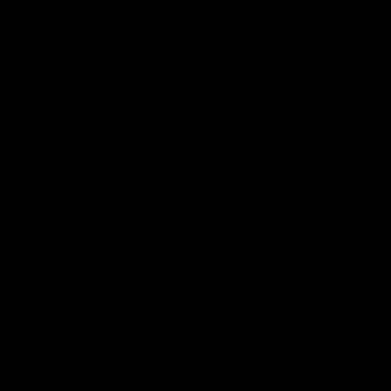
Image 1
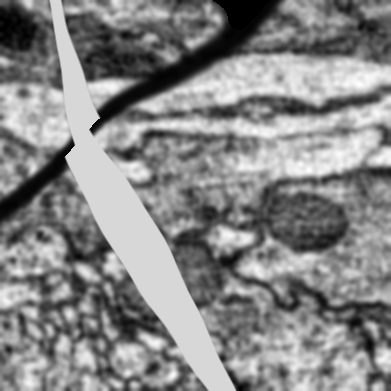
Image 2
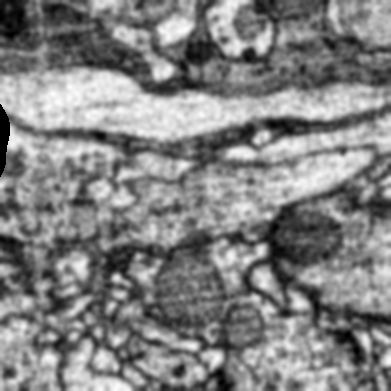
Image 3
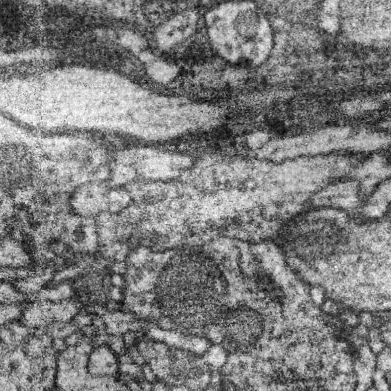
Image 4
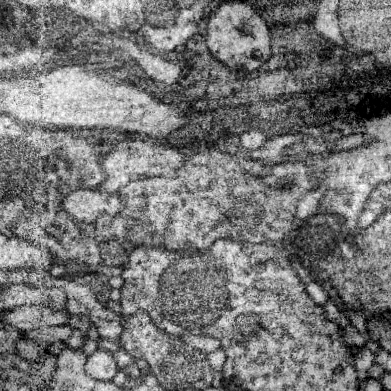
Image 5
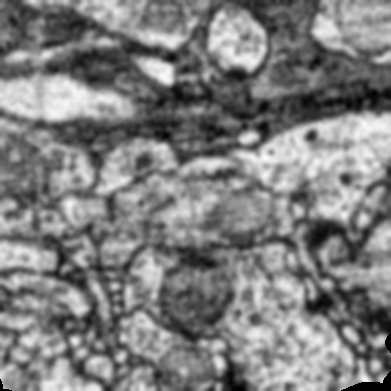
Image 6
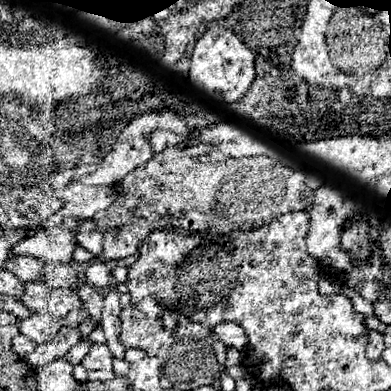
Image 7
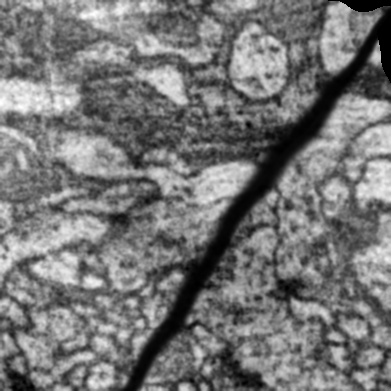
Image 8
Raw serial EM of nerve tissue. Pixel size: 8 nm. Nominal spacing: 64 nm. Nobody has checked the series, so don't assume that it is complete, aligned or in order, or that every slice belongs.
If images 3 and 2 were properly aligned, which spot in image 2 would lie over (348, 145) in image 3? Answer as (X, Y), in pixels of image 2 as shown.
(347, 130)

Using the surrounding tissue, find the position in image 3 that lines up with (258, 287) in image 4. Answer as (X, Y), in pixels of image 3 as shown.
(258, 287)

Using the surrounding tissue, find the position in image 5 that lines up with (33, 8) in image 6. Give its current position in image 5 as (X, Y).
(33, 8)

